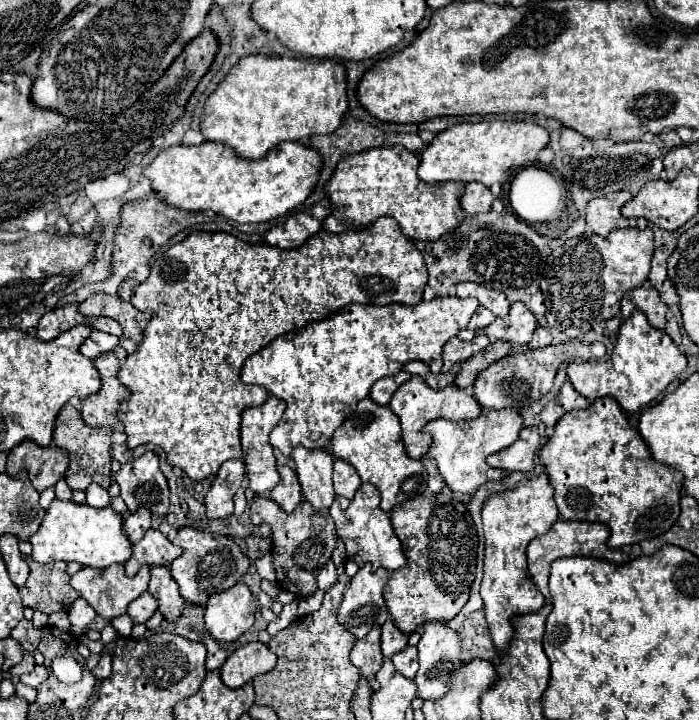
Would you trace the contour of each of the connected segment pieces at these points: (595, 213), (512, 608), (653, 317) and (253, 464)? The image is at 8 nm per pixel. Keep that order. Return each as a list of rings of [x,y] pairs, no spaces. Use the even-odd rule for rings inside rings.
[[[614,192],[612,196],[596,198],[586,208],[586,222],[592,226],[594,234],[608,236],[614,228],[636,226],[636,220],[628,220],[620,214],[620,208],[630,200],[628,192]]]
[[[542,472],[536,478],[520,480],[514,490],[492,494],[482,504],[484,538],[486,538],[486,558],[484,558],[484,578],[482,578],[482,600],[488,620],[488,628],[498,652],[510,644],[512,624],[510,618],[516,614],[536,612],[544,606],[544,596],[530,578],[526,562],[526,546],[532,538],[546,534],[550,526],[560,518],[552,486],[548,476]]]
[[[640,286],[640,288],[632,288],[624,294],[622,298],[622,316],[624,318],[630,318],[634,310],[642,310],[648,318],[648,322],[658,328],[658,330],[664,330],[666,326],[666,312],[668,312],[668,306],[660,300],[658,292],[650,286]]]
[[[268,396],[264,404],[254,406],[254,408],[244,408],[244,412],[242,412],[242,428],[240,428],[240,434],[242,434],[242,450],[244,450],[246,474],[248,474],[250,488],[256,494],[270,492],[278,484],[278,480],[280,480],[280,474],[276,470],[276,456],[272,452],[272,446],[268,444],[268,434],[280,422],[280,418],[284,414],[284,408],[286,408],[284,400],[280,400],[276,396]]]

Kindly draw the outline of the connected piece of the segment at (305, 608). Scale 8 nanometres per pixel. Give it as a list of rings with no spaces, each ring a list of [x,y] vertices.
[[[316,590],[312,596],[302,598],[300,604],[298,604],[298,616],[304,616],[304,614],[314,612],[322,604],[322,598],[324,598],[324,590]]]

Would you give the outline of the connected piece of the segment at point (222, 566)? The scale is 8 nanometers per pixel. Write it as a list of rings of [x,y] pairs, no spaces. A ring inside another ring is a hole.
[[[182,528],[178,530],[172,542],[176,546],[182,546],[184,552],[180,558],[176,558],[170,564],[170,574],[178,582],[182,598],[186,598],[186,602],[192,602],[192,604],[206,606],[210,594],[232,588],[246,574],[250,566],[248,556],[238,548],[238,544],[232,538],[226,538],[220,534],[208,534],[194,528]]]

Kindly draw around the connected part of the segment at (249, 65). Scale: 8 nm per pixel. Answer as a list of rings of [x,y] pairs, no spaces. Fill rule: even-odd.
[[[256,54],[256,56],[244,56],[230,72],[228,76],[222,80],[222,84],[218,86],[218,90],[208,98],[206,106],[204,106],[204,116],[202,116],[202,134],[206,136],[206,140],[210,142],[222,142],[222,144],[228,144],[236,150],[238,156],[242,158],[264,158],[272,148],[276,148],[280,142],[286,142],[286,140],[308,140],[310,136],[316,136],[316,134],[332,134],[340,124],[342,124],[342,118],[344,118],[344,112],[348,110],[348,96],[346,96],[346,86],[348,78],[346,78],[346,68],[342,62],[314,62],[314,60],[298,60],[298,58],[288,58],[288,56],[262,56],[262,54]]]

